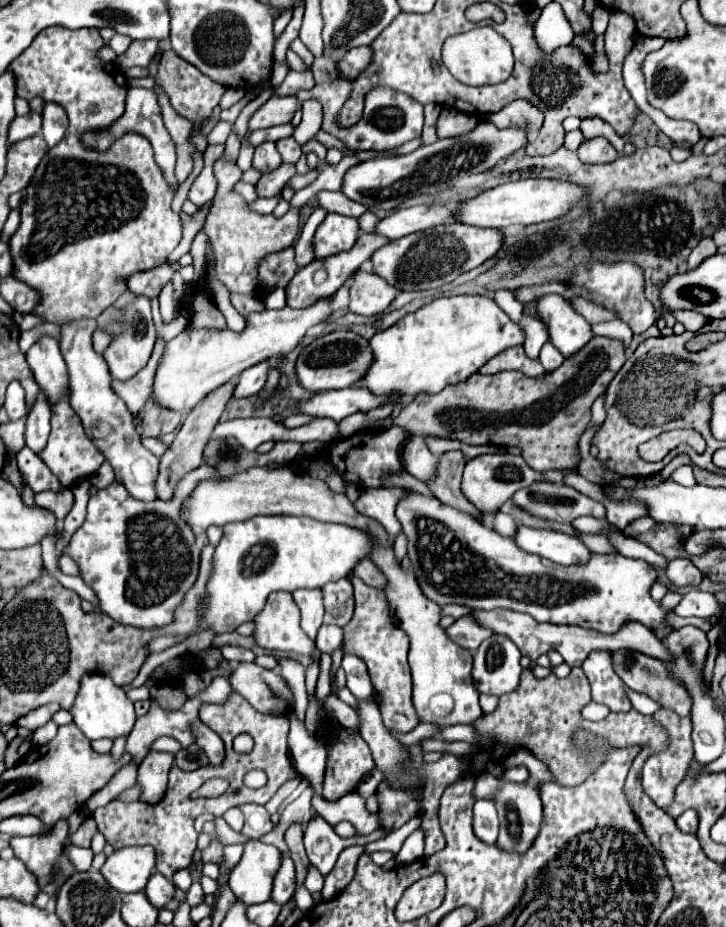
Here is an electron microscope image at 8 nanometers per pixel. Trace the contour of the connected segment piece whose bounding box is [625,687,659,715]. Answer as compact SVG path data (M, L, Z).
M625 687L625 693L627 693L629 701L633 703L633 709L637 709L637 711L643 713L643 715L653 715L653 713L659 709L659 703L657 703L657 701L653 701L653 699L641 695L641 693L635 693L635 691L629 689L629 687Z

